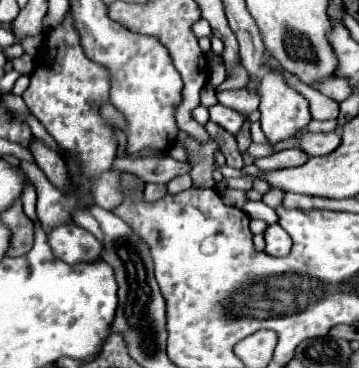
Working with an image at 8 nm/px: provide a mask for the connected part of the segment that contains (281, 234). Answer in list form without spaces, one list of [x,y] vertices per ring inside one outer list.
[[[268,225],[268,229],[264,231],[264,239],[266,239],[266,249],[264,249],[266,253],[276,257],[284,257],[290,253],[292,239],[280,225]]]

